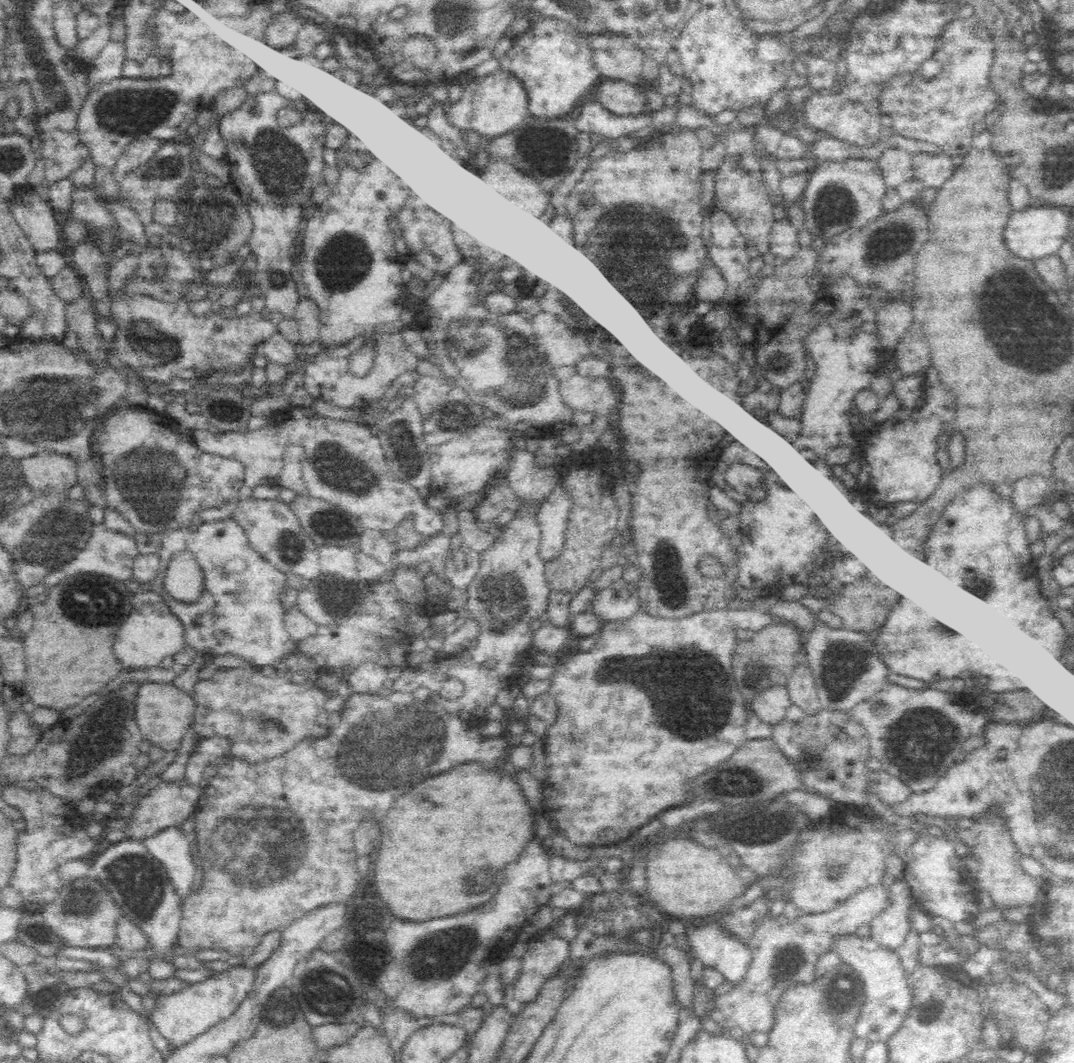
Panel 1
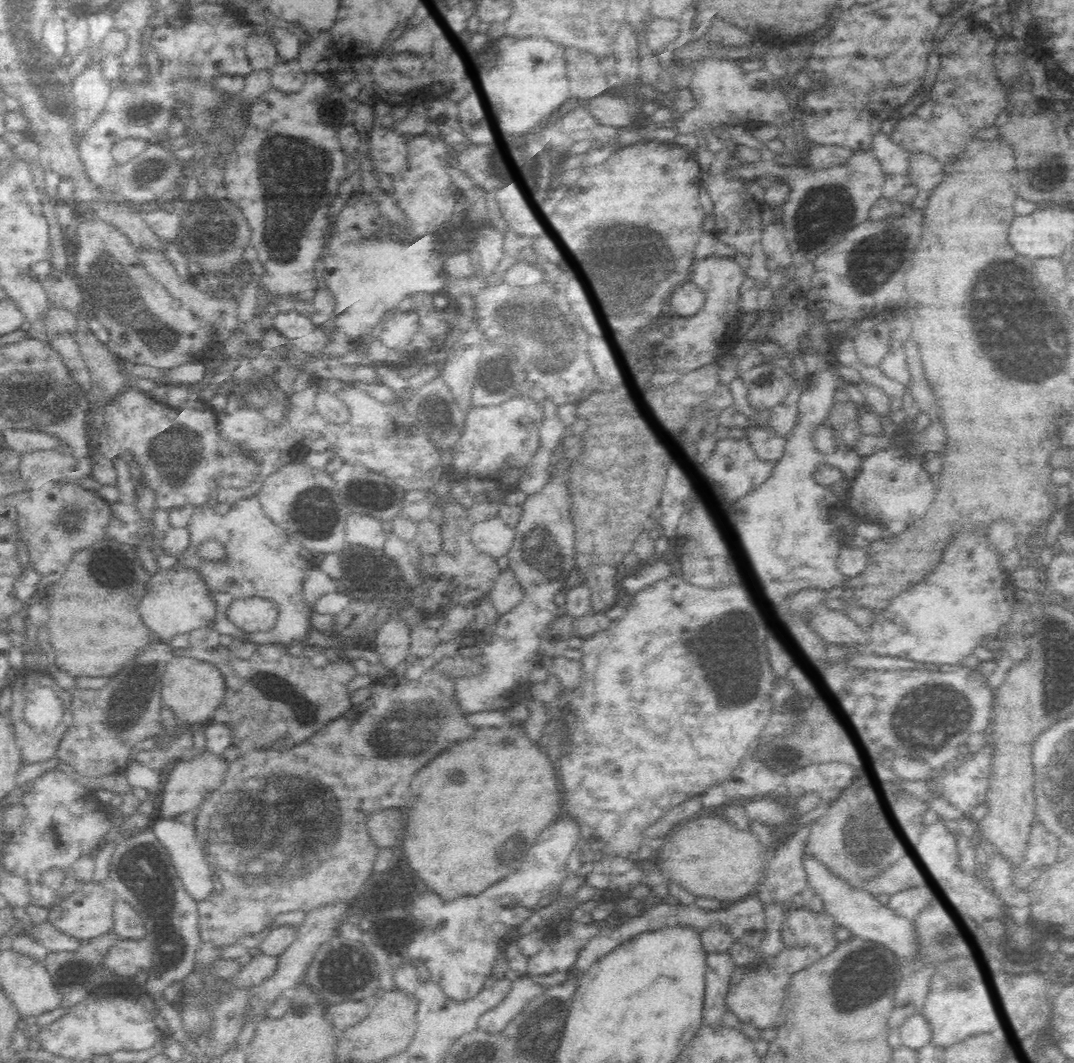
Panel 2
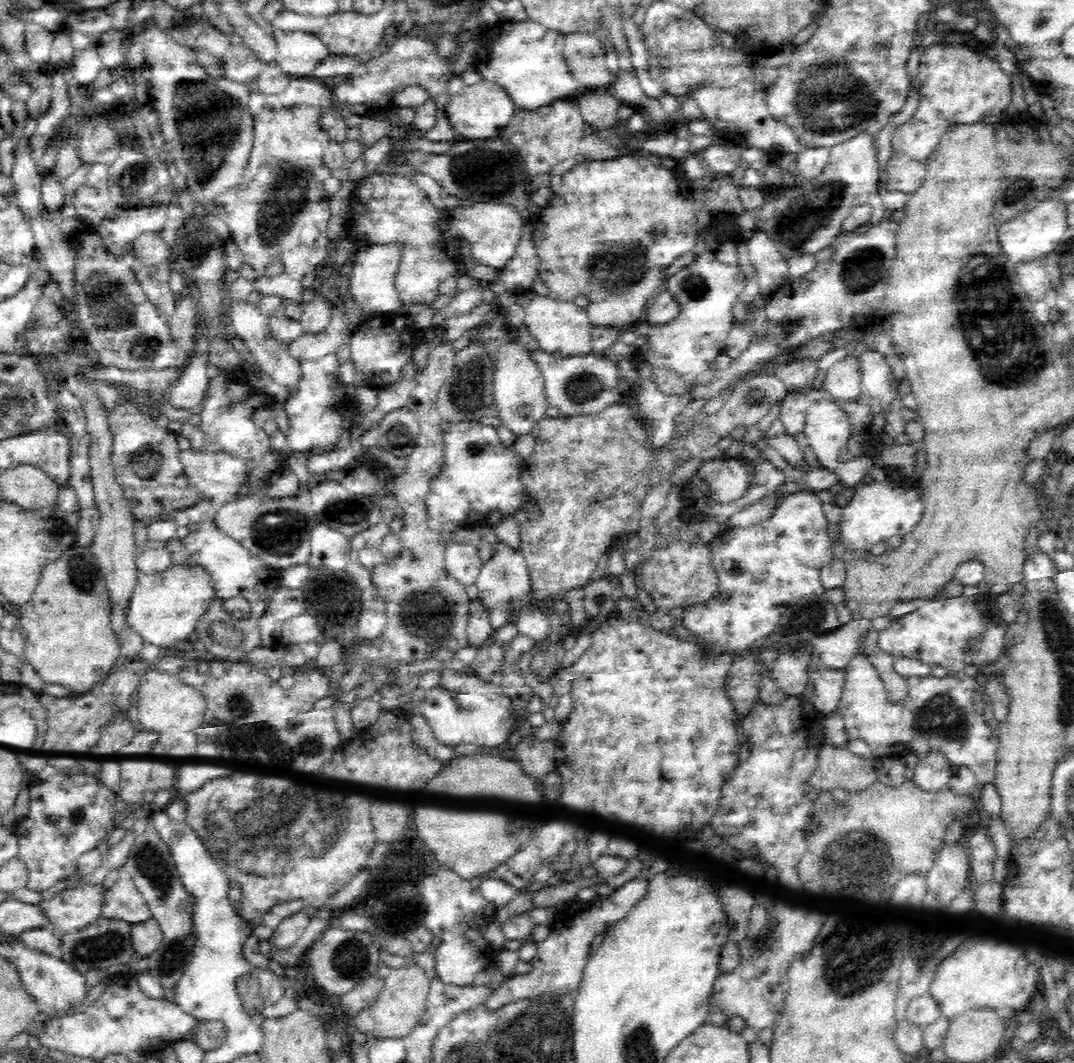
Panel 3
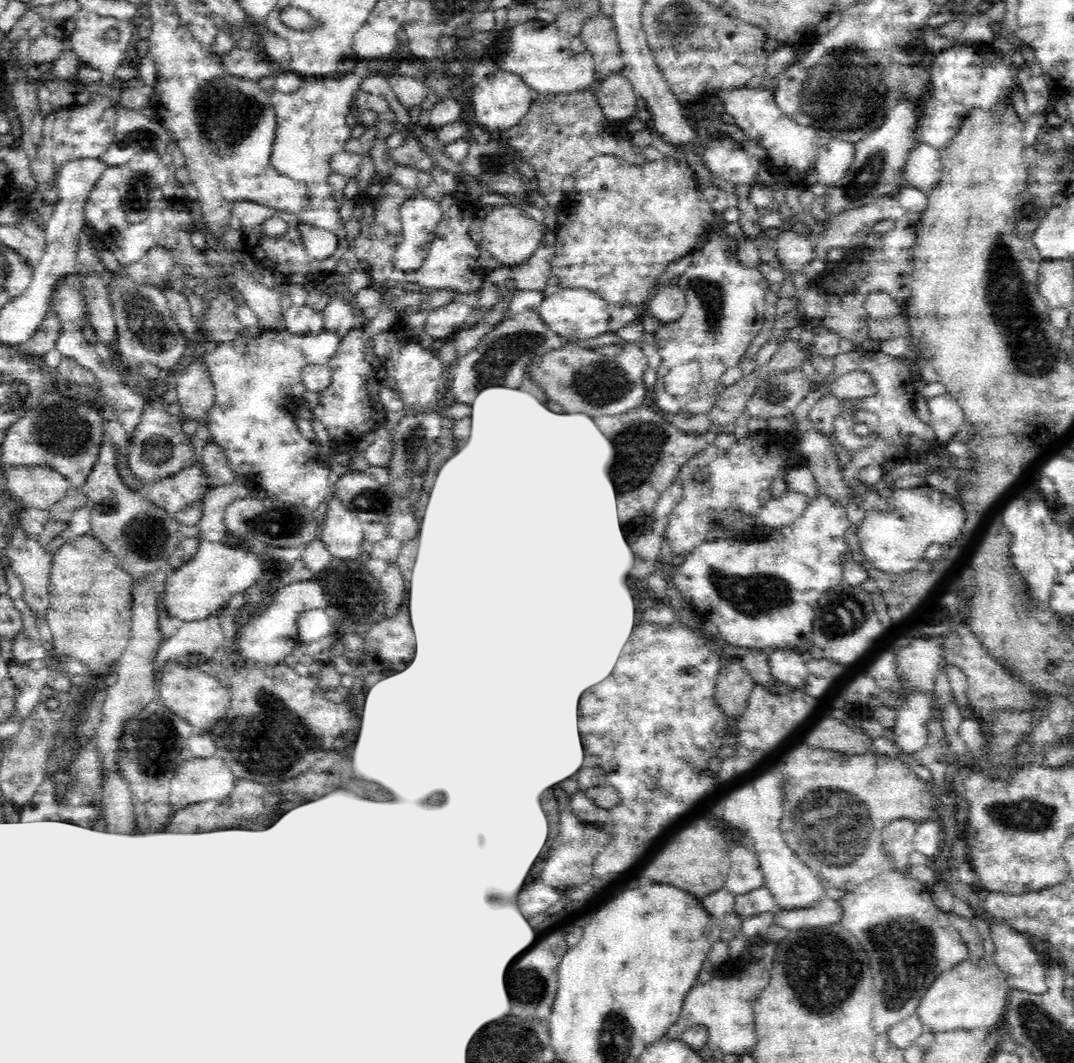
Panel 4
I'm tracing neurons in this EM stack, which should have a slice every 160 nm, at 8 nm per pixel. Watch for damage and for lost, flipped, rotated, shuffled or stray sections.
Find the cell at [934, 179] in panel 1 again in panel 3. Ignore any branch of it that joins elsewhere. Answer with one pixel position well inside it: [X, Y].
[902, 173]

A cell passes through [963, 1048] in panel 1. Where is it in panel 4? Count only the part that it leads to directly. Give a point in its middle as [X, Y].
[974, 995]

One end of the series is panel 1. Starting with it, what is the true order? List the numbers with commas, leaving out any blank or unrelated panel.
1, 2, 3, 4

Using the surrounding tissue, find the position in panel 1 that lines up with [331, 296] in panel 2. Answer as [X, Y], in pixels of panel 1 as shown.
[317, 314]

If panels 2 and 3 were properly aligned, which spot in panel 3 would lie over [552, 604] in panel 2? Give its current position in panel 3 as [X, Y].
[514, 637]

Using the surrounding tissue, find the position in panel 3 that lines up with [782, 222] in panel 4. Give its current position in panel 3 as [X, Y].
[763, 225]

